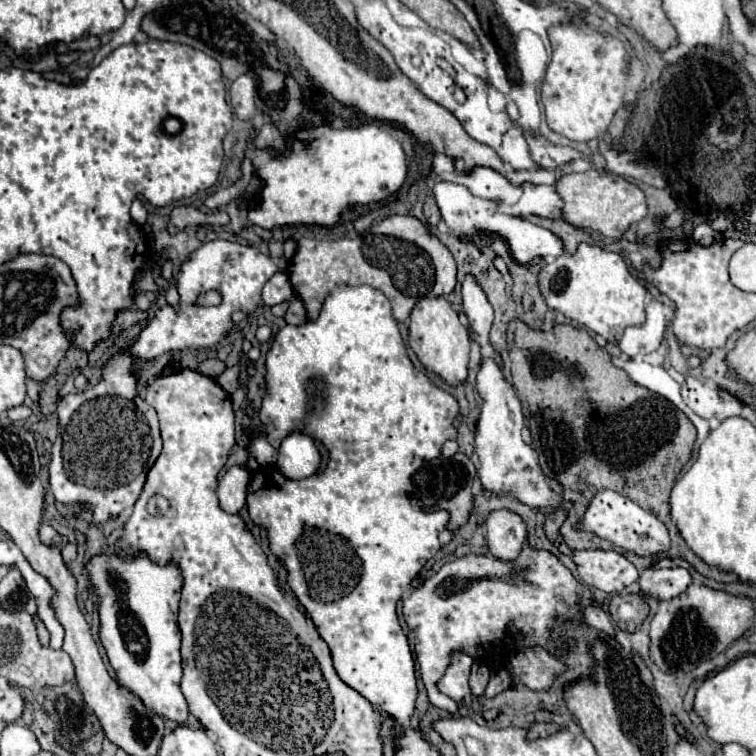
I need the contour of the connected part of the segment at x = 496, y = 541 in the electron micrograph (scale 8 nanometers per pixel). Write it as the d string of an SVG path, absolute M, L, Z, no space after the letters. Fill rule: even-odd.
M509 509L491 511L487 515L487 545L493 557L515 559L527 539L523 519Z

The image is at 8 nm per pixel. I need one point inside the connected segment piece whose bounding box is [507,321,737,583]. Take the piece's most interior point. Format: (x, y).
(638, 443)

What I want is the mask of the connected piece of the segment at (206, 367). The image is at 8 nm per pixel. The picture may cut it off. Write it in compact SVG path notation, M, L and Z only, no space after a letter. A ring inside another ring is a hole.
M207 359L207 361L203 361L203 363L199 365L199 371L201 371L203 375L207 375L207 377L213 377L213 379L217 379L225 369L227 369L225 363L219 361L219 359Z

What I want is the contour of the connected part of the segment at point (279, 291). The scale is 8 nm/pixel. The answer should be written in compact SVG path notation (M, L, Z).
M275 273L263 287L263 305L279 305L283 301L289 301L293 295L293 287L285 273Z

